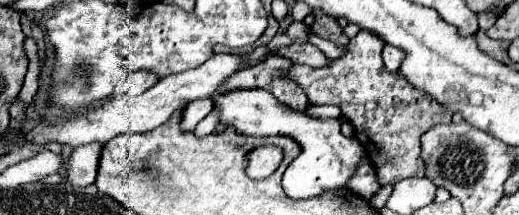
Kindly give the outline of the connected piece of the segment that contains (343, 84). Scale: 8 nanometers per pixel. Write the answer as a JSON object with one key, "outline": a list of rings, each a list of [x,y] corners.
{"outline":[[[363,29],[349,39],[343,57],[325,67],[291,65],[287,79],[295,81],[313,105],[337,105],[355,129],[355,137],[365,147],[367,159],[377,171],[379,185],[397,183],[407,177],[423,177],[425,163],[419,155],[421,135],[433,125],[449,121],[449,109],[439,105],[429,93],[413,87],[401,73],[391,73],[383,67],[383,41]]]}

